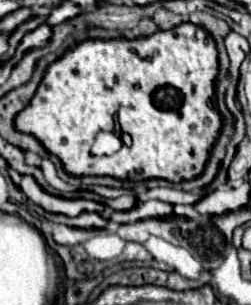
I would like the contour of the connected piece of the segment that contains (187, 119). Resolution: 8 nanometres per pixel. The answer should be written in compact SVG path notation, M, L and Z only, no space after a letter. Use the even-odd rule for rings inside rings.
M180 23L178 27L174 29L168 29L168 31L156 31L152 35L146 35L146 37L140 37L140 39L86 39L86 41L80 41L76 45L72 45L60 59L56 59L54 63L50 63L44 71L44 77L30 101L30 105L26 105L18 115L16 115L16 129L22 131L22 133L30 133L34 135L42 145L44 149L50 153L50 155L56 155L64 169L70 173L70 175L76 175L76 177L82 177L82 175L110 175L110 177L116 177L116 179L130 179L130 181L144 181L144 179L166 179L166 181L172 181L172 183L180 183L180 181L188 181L188 179L194 179L198 177L204 167L206 167L206 161L210 157L210 149L220 133L220 127L222 127L222 117L216 109L216 97L214 97L214 79L216 79L216 73L218 73L218 51L216 51L216 43L212 39L212 35L208 31L204 31L202 27L198 25L192 25L192 23ZM120 125L120 131L122 133L128 133L132 135L132 145L130 147L122 147L120 153L114 153L110 157L94 157L90 153L90 147L94 143L94 137L100 133L100 131L110 131L114 133Z

